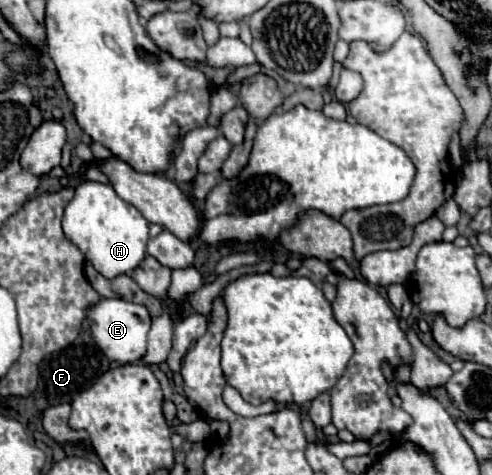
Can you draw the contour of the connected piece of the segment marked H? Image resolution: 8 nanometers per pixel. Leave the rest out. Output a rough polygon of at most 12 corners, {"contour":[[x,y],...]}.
{"contour":[[83,182],[63,232],[105,278],[147,256],[147,220],[109,184]]}

